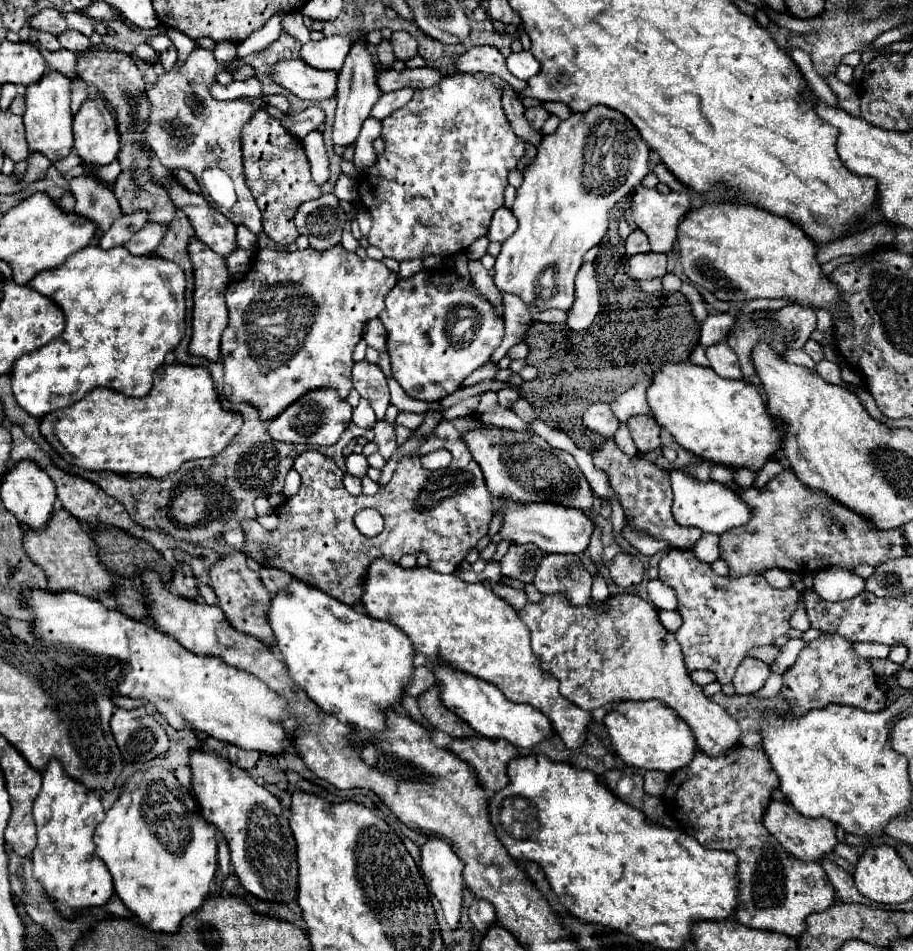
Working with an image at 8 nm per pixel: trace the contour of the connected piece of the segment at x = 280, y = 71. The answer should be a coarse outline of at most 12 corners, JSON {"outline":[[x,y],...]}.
{"outline":[[278,59],[268,73],[300,99],[334,97],[338,75],[302,59]]}

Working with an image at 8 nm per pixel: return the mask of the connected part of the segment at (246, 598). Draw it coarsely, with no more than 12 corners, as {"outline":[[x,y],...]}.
{"outline":[[242,551],[210,569],[210,587],[236,631],[274,649],[270,593]]}

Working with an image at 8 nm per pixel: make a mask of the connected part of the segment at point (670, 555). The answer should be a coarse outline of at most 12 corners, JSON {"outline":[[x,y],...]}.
{"outline":[[670,549],[688,671],[732,681],[750,647],[790,629],[800,597],[764,575],[720,577]]}

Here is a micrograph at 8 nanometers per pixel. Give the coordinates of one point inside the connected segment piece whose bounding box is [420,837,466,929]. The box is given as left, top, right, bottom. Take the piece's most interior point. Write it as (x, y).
(442, 868)

